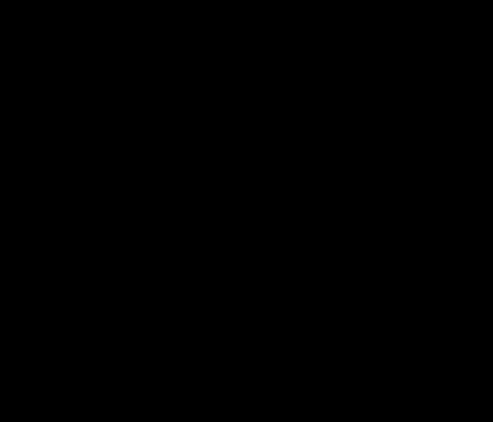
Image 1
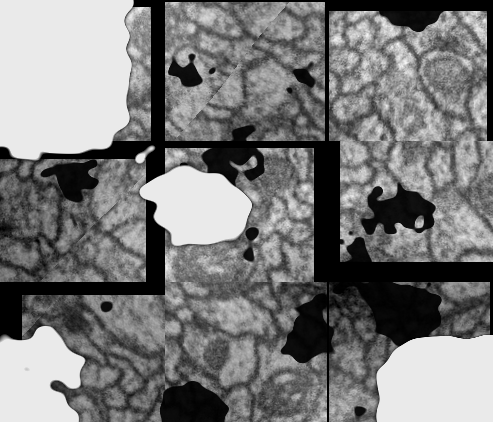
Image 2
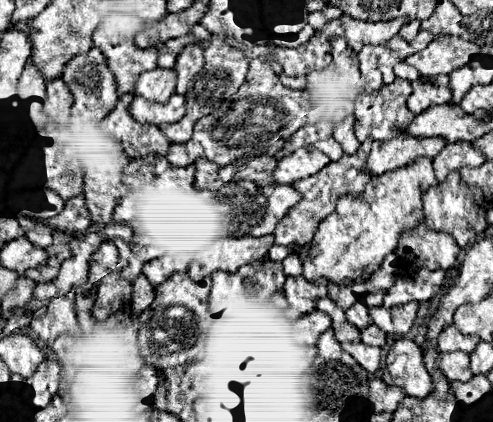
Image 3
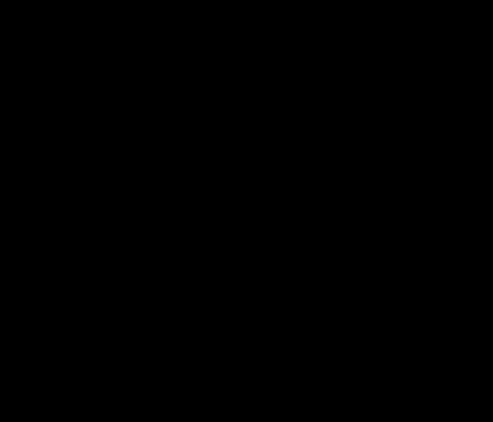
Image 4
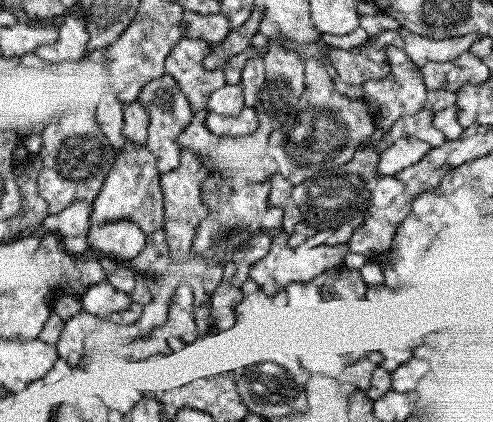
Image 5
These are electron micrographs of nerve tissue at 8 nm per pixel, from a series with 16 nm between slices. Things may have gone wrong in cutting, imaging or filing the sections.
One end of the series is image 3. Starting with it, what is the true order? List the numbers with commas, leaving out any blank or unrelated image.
3, 5, 2

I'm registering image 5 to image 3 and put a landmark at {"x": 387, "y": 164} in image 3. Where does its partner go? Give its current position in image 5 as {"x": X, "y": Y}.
{"x": 466, "y": 156}

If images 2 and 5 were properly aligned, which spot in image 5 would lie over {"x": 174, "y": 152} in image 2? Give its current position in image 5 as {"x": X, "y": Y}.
{"x": 376, "y": 87}

